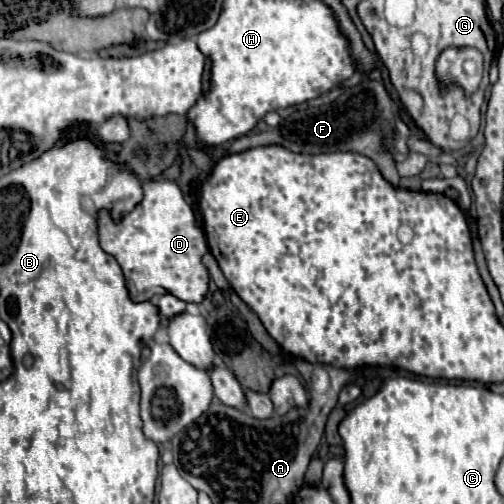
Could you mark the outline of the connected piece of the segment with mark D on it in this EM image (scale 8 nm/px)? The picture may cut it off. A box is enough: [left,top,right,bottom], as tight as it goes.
[97,180,211,304]

